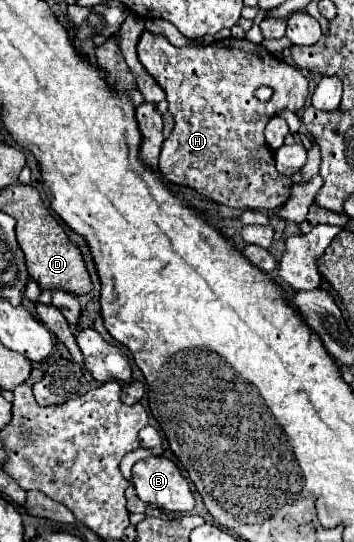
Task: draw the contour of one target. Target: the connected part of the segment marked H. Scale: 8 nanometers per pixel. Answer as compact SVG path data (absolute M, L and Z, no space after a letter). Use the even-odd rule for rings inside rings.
M143 33L137 45L139 61L147 67L149 75L161 85L167 93L169 113L175 117L175 127L169 139L163 141L163 151L159 157L159 171L161 175L175 183L195 189L199 195L217 201L221 205L237 207L237 209L257 209L257 211L273 211L281 207L289 195L293 181L289 177L277 175L273 153L265 143L263 129L267 121L281 111L289 109L297 113L307 99L307 79L297 67L287 65L283 59L271 55L269 65L269 51L263 45L255 45L247 39L233 39L227 37L215 41L207 47L173 47L165 37ZM261 85L271 85L273 97L267 103L255 99L255 89Z

